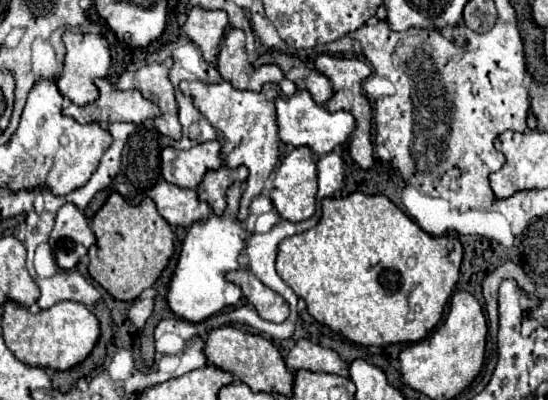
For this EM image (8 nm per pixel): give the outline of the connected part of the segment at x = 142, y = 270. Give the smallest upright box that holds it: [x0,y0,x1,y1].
[88,192,174,302]

